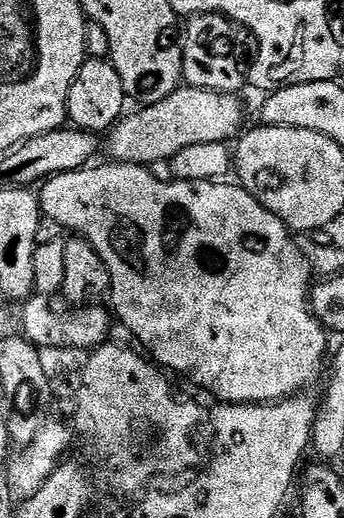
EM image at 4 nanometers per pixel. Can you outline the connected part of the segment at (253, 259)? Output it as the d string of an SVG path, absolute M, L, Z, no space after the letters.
M110 161L109 166L93 165L89 164L82 169L68 170L44 179L40 187L42 190L39 190L41 212L44 217L55 220L55 224L59 224L62 231L76 232L93 245L94 252L103 260L111 279L111 299L113 298L114 306L112 309L115 311L116 321L131 328L136 341L140 344L142 342L149 349L148 357L166 371L178 370L181 374L189 374L190 380L195 385L202 386L209 394L214 394L218 398L216 401L221 404L279 402L282 398L292 398L294 394L309 388L305 386L311 385L316 380L321 365L324 362L326 365L327 362L327 354L325 358L327 331L309 308L311 267L301 255L298 239L294 237L289 227L283 224L283 220L279 220L279 216L263 208L263 204L259 204L259 200L255 200L255 196L241 189L240 185L228 186L228 181L225 180L164 182L157 180L148 168L136 166L134 162Z

